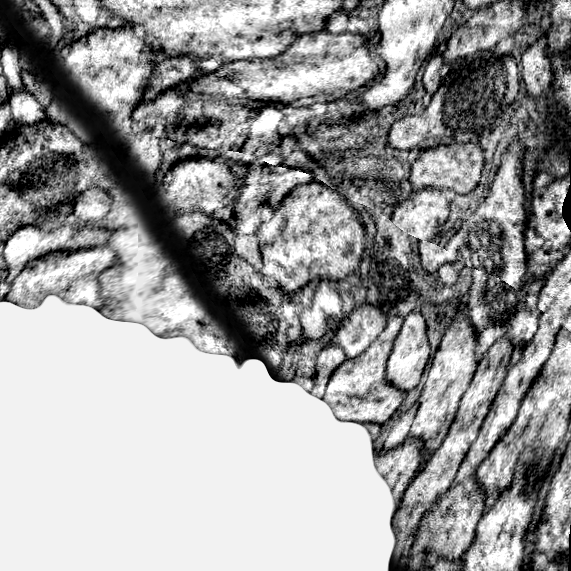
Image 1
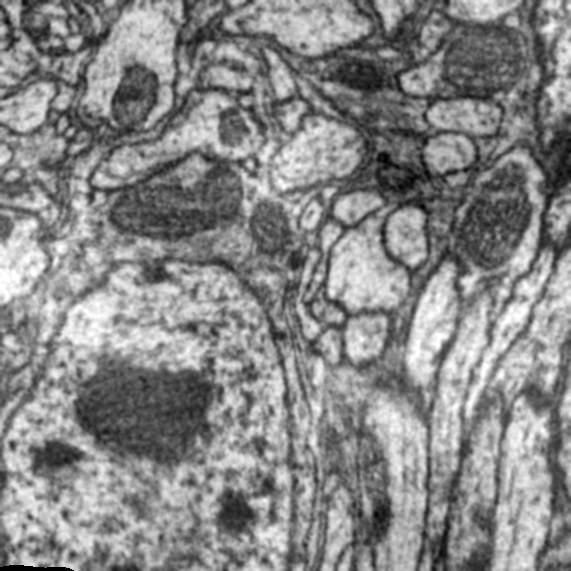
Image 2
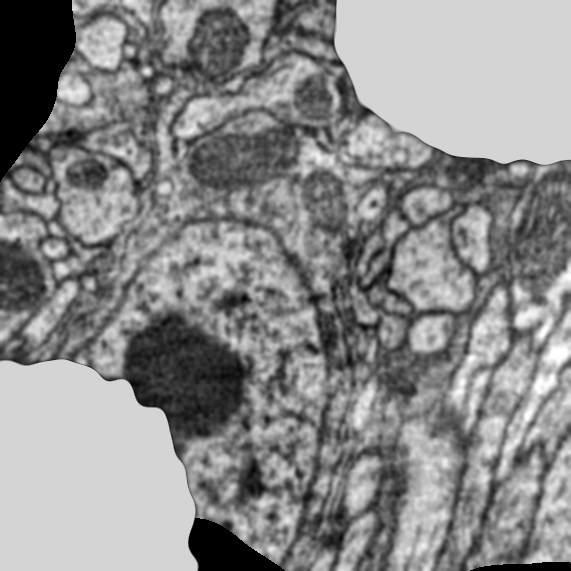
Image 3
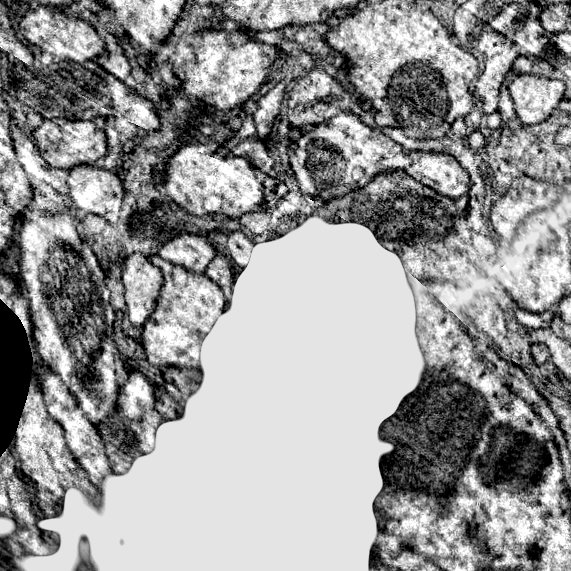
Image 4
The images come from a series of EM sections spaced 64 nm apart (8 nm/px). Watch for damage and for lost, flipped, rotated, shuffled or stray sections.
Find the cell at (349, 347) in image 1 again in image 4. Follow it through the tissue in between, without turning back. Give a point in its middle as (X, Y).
(193, 251)

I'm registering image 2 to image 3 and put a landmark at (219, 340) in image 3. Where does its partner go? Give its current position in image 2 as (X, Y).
(179, 364)

